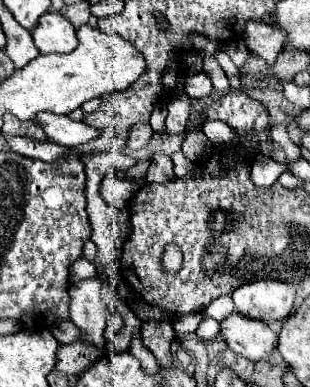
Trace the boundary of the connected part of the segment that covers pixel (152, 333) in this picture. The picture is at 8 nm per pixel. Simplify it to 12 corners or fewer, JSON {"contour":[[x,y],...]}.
{"contour":[[145,322],[143,346],[161,370],[173,366],[169,348],[175,330],[169,322]]}

